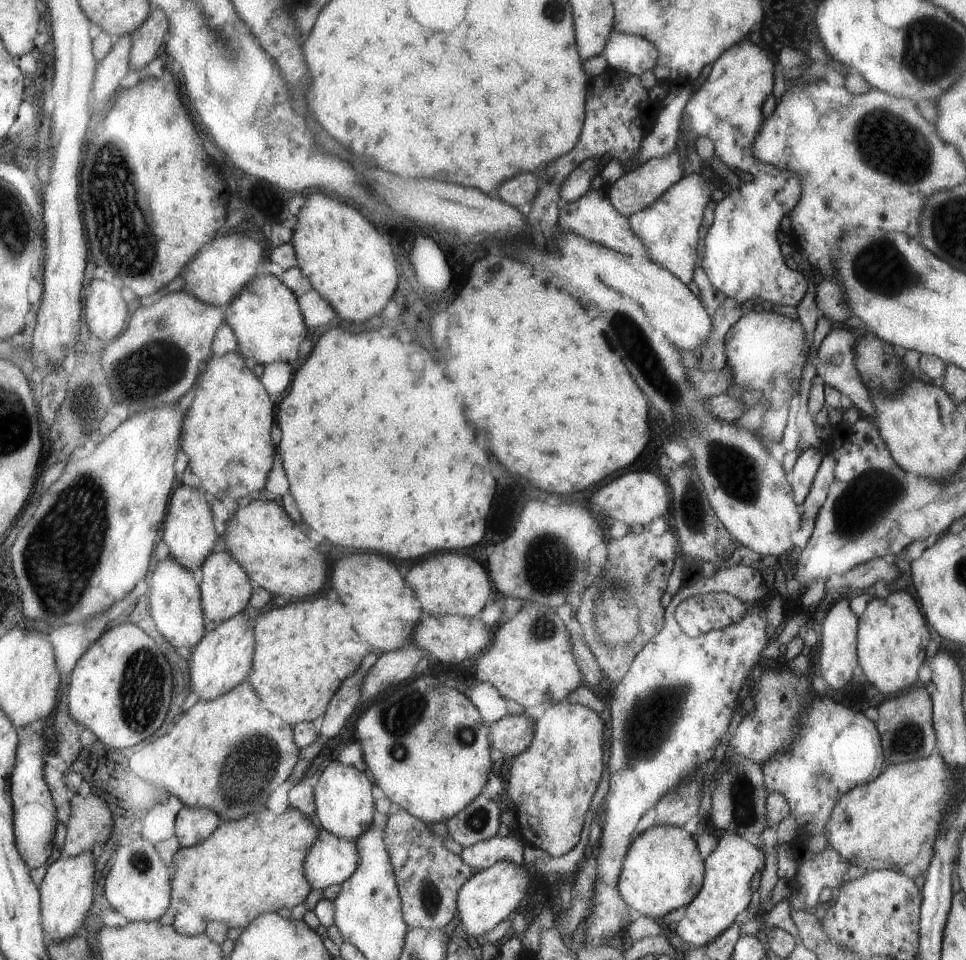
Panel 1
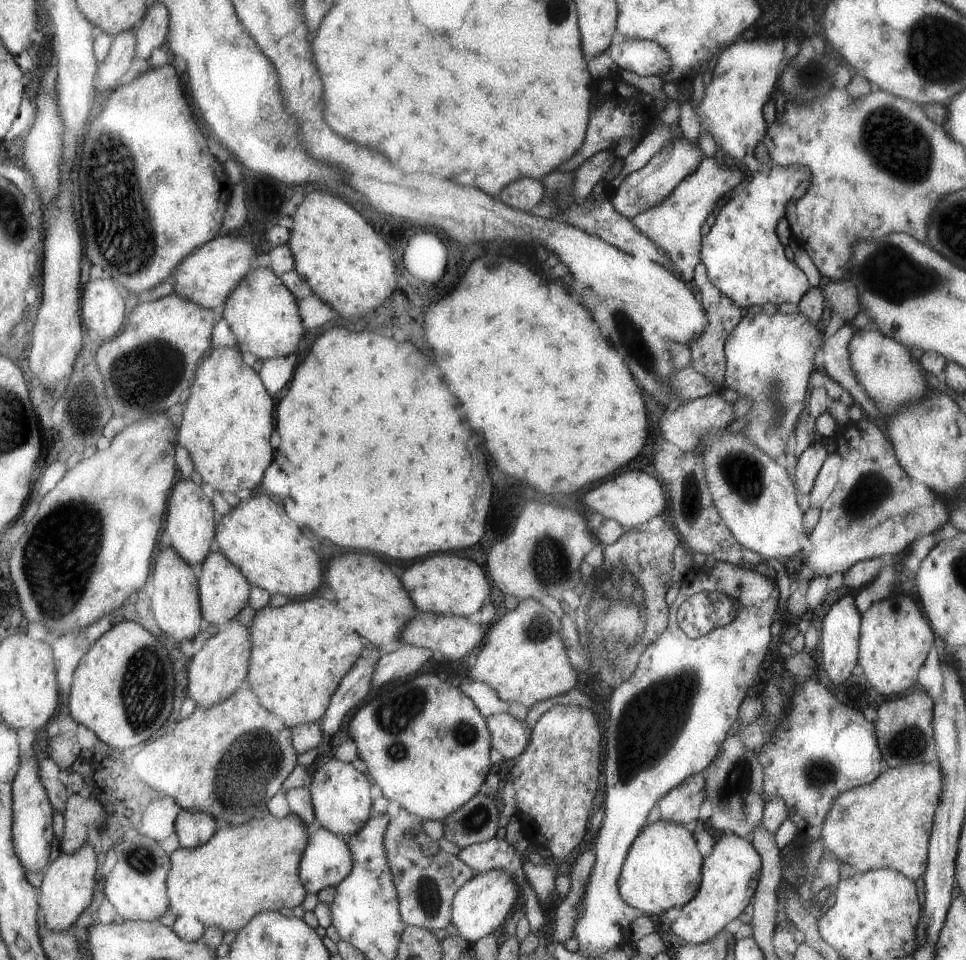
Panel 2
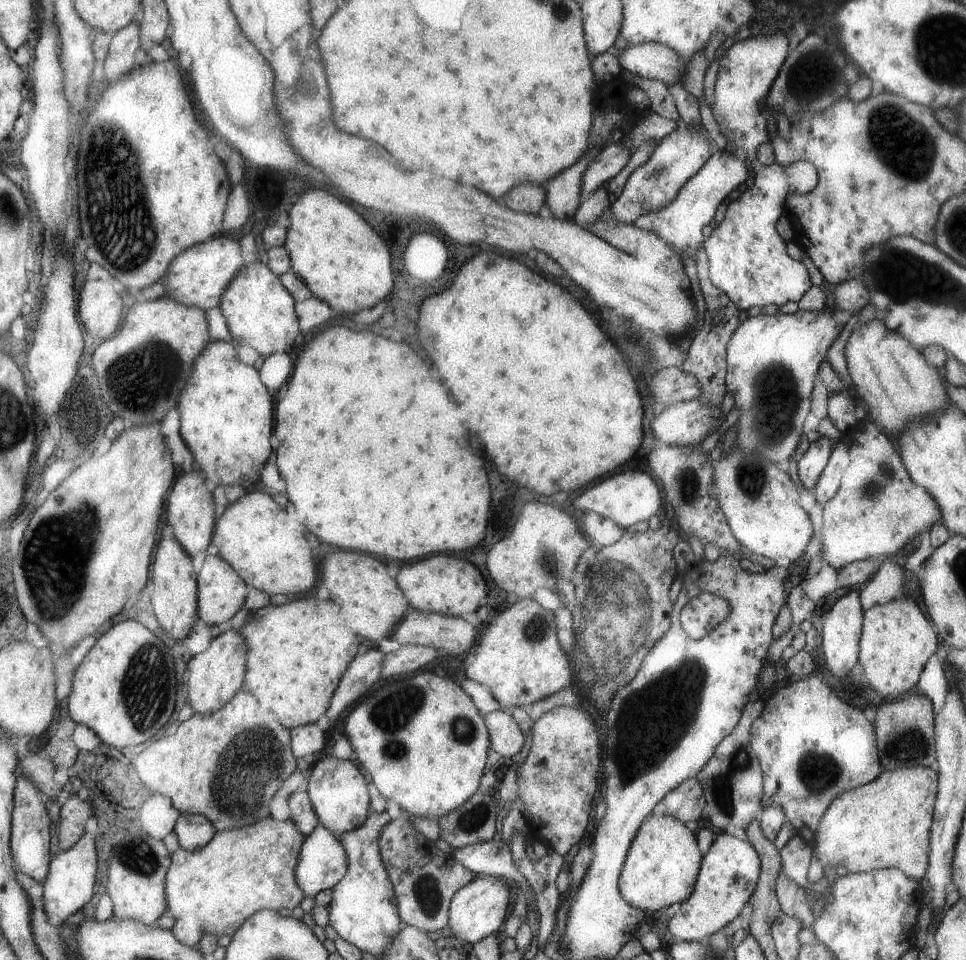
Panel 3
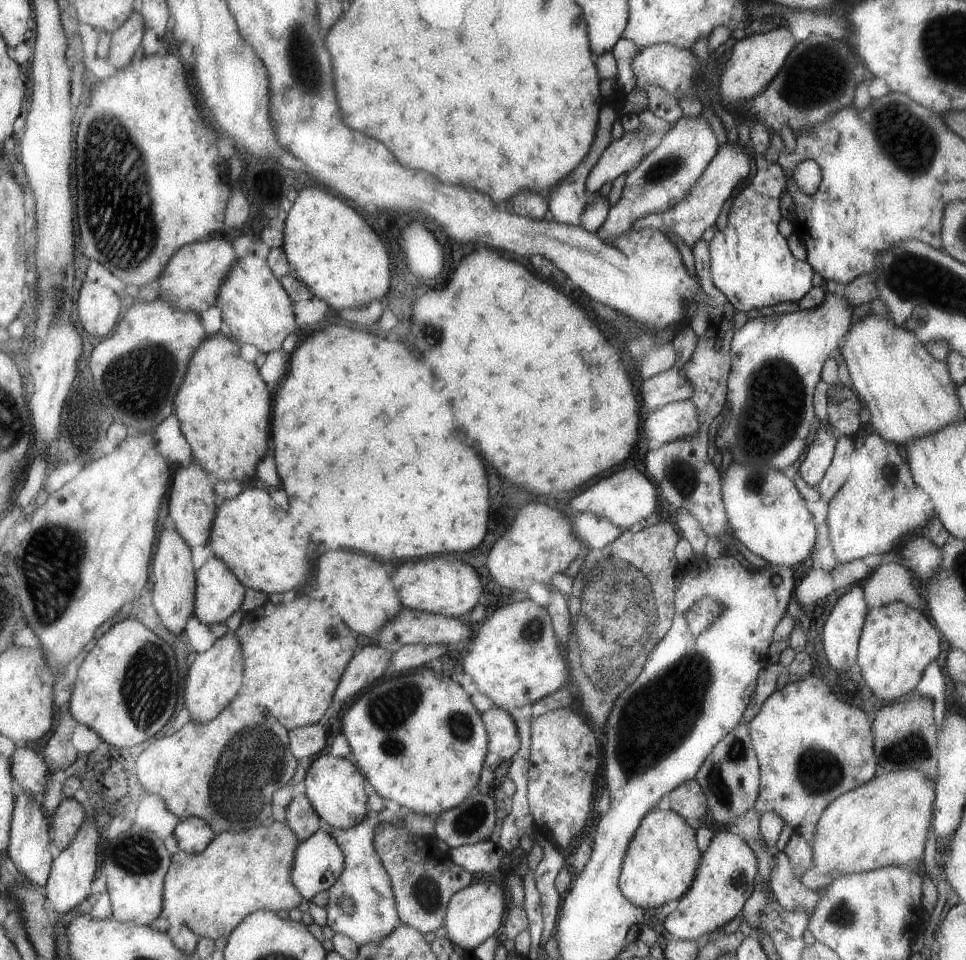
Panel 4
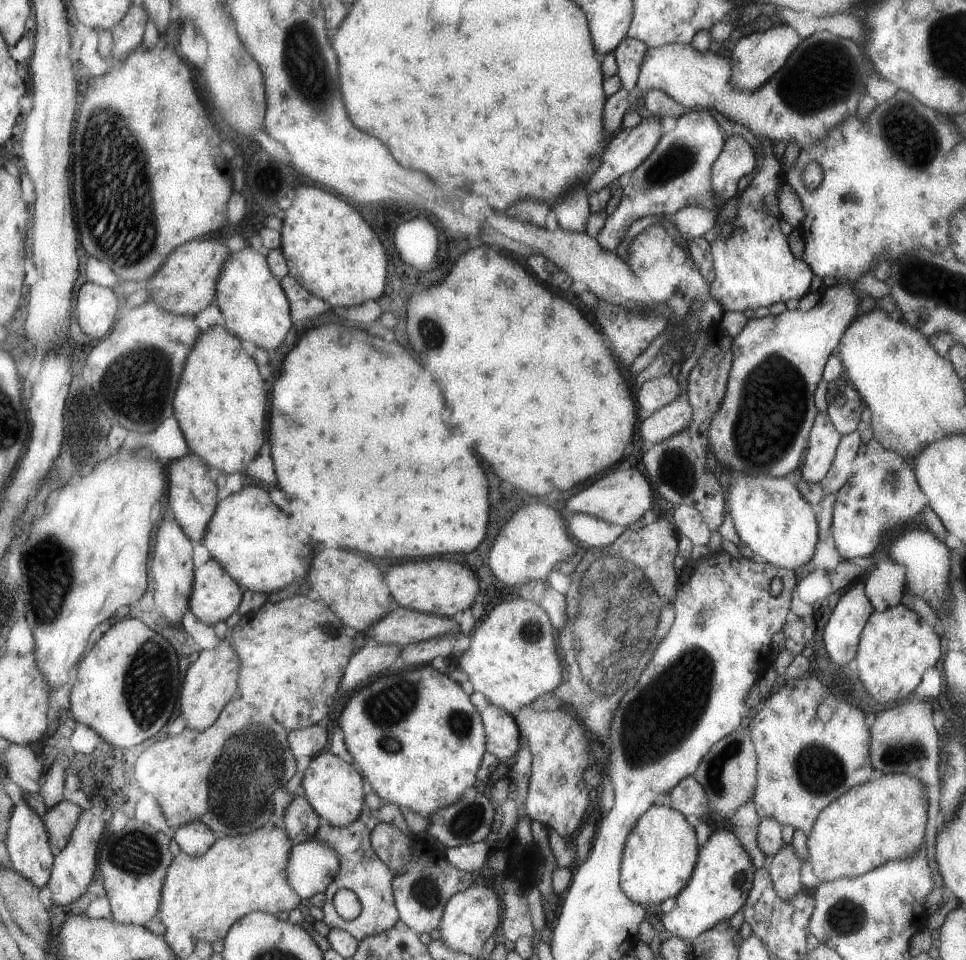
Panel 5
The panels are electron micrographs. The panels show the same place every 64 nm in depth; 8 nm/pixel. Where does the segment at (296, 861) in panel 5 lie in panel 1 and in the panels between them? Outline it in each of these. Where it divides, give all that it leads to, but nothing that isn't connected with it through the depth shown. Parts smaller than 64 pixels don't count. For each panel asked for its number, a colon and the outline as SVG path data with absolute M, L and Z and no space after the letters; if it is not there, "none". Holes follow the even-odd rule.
1: M321 828L319 838L305 860L305 876L313 890L325 892L331 886L345 884L359 868L361 852L355 842Z
2: M317 826L311 832L307 852L303 854L301 880L309 894L319 894L325 888L337 888L351 876L355 868L355 854L351 852L347 838Z
3: M319 826L315 834L307 836L303 844L303 852L299 856L299 866L297 866L297 880L299 886L305 890L309 898L317 898L325 890L333 890L349 872L349 854L341 842L341 836L337 836L331 828Z
4: M323 826L313 838L309 838L307 842L301 842L301 846L297 848L297 856L295 856L295 864L293 864L293 880L295 880L295 886L299 888L299 892L303 892L305 900L311 902L317 894L329 892L337 884L337 880L341 878L345 868L347 868L345 852L333 838L331 828Z

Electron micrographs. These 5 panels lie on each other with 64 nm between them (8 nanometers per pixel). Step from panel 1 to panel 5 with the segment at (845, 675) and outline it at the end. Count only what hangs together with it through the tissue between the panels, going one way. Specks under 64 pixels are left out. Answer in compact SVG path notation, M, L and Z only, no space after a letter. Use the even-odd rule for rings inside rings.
M855 582L843 592L823 632L825 650L837 666L847 666L857 658L861 632L873 612L863 582Z

